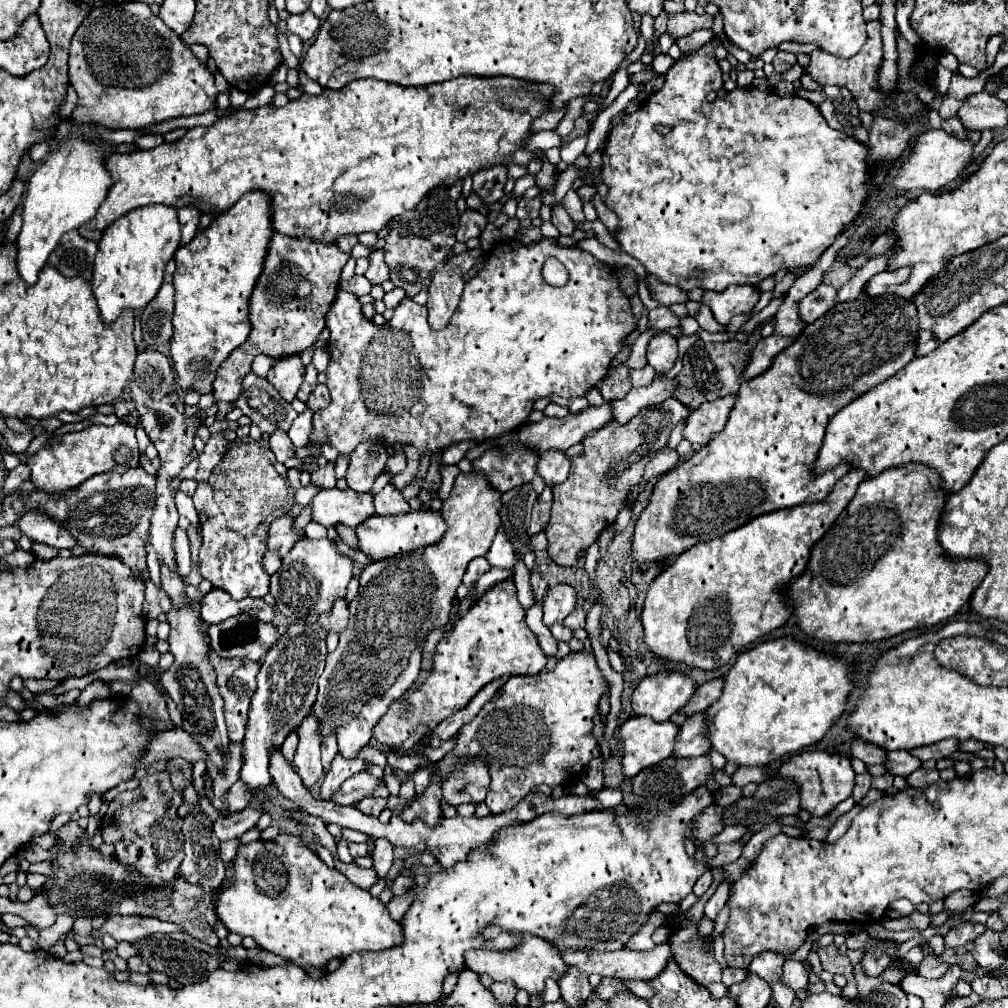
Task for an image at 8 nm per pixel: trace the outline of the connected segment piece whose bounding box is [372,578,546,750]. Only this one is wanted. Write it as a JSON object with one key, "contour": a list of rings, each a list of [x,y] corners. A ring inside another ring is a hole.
{"contour":[[[510,578],[492,586],[438,642],[432,668],[420,688],[394,700],[374,726],[372,736],[396,750],[414,734],[418,724],[424,722],[432,730],[438,722],[464,708],[494,678],[542,672],[546,666],[546,654],[540,650],[534,632],[526,626],[524,616],[526,612],[516,600],[516,588]]]}

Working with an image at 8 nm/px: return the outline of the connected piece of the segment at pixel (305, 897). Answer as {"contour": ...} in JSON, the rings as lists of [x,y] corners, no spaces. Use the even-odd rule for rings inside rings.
{"contour":[[[280,834],[274,840],[256,840],[240,844],[232,862],[234,876],[216,890],[216,916],[240,936],[252,936],[264,950],[280,954],[306,968],[324,968],[332,958],[346,958],[360,950],[386,950],[402,942],[402,926],[394,922],[386,906],[368,890],[354,886],[342,872],[328,868],[298,836]]]}

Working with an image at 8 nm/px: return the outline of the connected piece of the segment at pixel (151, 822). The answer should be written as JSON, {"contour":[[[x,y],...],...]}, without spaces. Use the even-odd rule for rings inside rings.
{"contour":[[[170,772],[152,774],[140,780],[136,790],[120,792],[110,804],[102,818],[104,842],[114,842],[114,854],[124,864],[132,864],[142,876],[150,878],[148,884],[170,882],[178,874],[180,862],[184,858],[182,844],[184,836],[180,832],[182,820],[178,818],[178,806],[182,802],[182,790],[174,790],[170,782]]]}

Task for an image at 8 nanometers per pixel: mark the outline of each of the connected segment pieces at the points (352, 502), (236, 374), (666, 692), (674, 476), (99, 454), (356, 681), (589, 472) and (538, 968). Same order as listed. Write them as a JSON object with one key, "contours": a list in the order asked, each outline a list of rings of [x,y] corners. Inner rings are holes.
{"contours":[[[[320,490],[312,502],[312,520],[330,528],[336,524],[346,524],[350,528],[360,526],[364,520],[374,516],[372,492],[358,494],[354,490]]],[[[274,234],[268,246],[262,274],[250,296],[252,332],[218,368],[214,380],[214,398],[234,402],[240,396],[240,382],[250,372],[250,364],[258,354],[272,358],[300,354],[310,348],[324,330],[324,318],[338,292],[340,272],[350,254],[338,250],[336,244],[314,244],[312,240],[294,240]]],[[[680,672],[646,676],[632,694],[632,714],[664,722],[694,694],[696,682]]],[[[896,294],[862,296],[852,302],[842,302],[826,316],[820,316],[816,322],[808,324],[802,334],[774,358],[766,372],[748,380],[746,384],[740,384],[736,404],[724,430],[716,434],[710,444],[696,450],[688,460],[660,476],[652,490],[650,504],[636,520],[630,542],[632,560],[636,564],[664,562],[686,552],[690,546],[724,536],[726,532],[732,532],[734,528],[740,528],[762,514],[798,504],[822,502],[832,492],[836,480],[850,470],[842,464],[820,476],[812,474],[812,464],[822,446],[826,424],[856,396],[868,392],[904,368],[914,358],[916,342],[918,316],[914,304],[912,300]]],[[[126,424],[114,426],[88,426],[80,432],[70,432],[64,436],[53,437],[44,448],[40,448],[34,456],[28,456],[28,468],[32,470],[32,484],[46,494],[64,492],[68,488],[76,488],[84,480],[102,474],[102,472],[126,472],[138,466],[140,450],[136,442],[136,428]]],[[[460,472],[448,500],[442,504],[448,532],[440,544],[378,560],[364,568],[358,596],[350,602],[350,622],[340,634],[336,650],[326,658],[318,700],[314,710],[310,710],[322,720],[322,736],[346,724],[366,700],[386,692],[398,672],[402,672],[414,646],[426,638],[428,632],[448,622],[452,600],[468,562],[488,554],[502,526],[500,510],[502,492],[490,488],[486,474]]],[[[670,398],[662,404],[642,408],[634,420],[628,420],[626,424],[610,422],[598,432],[586,436],[584,452],[572,458],[570,476],[552,488],[552,518],[544,532],[548,536],[546,552],[556,564],[574,566],[580,560],[580,554],[586,552],[604,528],[616,520],[618,512],[626,504],[628,490],[642,478],[652,456],[668,444],[672,428],[688,414],[690,408],[680,404],[676,398]],[[598,488],[602,488],[602,492]]],[[[526,936],[526,940],[522,940],[522,944],[510,952],[470,950],[470,952],[466,952],[464,960],[472,972],[488,974],[496,982],[504,982],[510,978],[516,984],[516,988],[526,990],[528,994],[542,994],[546,990],[546,980],[560,982],[560,978],[568,970],[568,964],[562,960],[562,954],[550,942],[546,942],[542,938],[534,938],[534,936]]]]}

